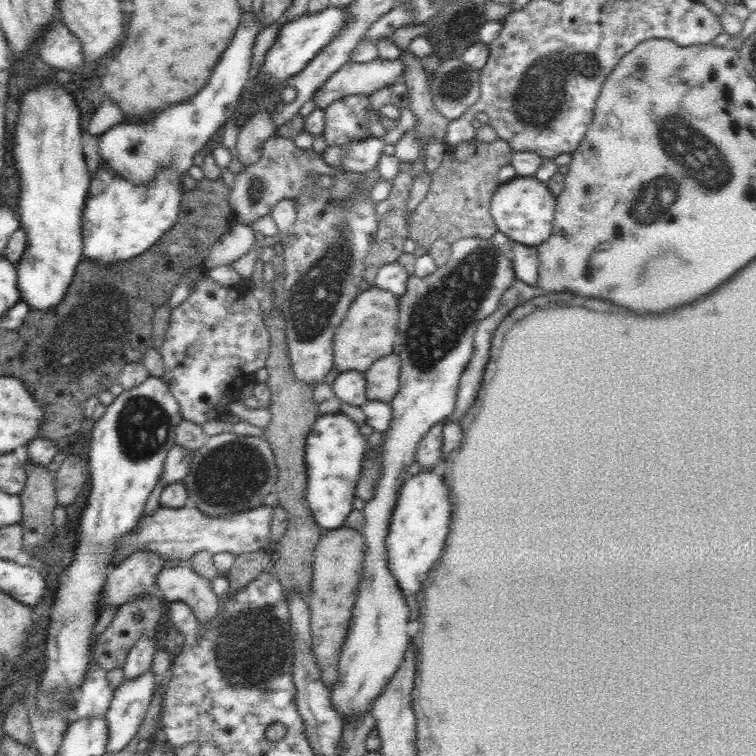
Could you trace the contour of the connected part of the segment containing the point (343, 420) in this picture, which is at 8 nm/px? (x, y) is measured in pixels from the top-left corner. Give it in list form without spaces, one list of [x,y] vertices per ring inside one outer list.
[[[342,412],[320,414],[308,433],[306,499],[314,520],[324,532],[342,527],[353,510],[366,442],[358,424]]]

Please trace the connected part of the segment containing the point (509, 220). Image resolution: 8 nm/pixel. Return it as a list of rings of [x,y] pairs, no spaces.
[[[515,176],[499,184],[491,198],[491,214],[497,230],[512,242],[538,247],[549,240],[555,218],[556,196],[550,192],[545,180],[538,176]]]

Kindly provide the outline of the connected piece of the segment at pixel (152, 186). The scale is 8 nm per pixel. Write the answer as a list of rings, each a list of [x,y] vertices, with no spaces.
[[[102,164],[102,168],[91,176],[89,198],[86,198],[84,206],[81,229],[83,259],[93,261],[95,266],[104,266],[104,264],[110,266],[114,262],[122,262],[122,260],[130,260],[134,256],[140,256],[152,244],[156,244],[164,233],[173,228],[173,224],[176,223],[178,218],[182,195],[185,190],[179,176],[180,174],[174,168],[166,168],[166,170],[158,172],[156,180],[150,182],[148,186],[136,185],[132,180],[126,180],[126,178],[118,176],[114,170],[110,170],[108,166]]]

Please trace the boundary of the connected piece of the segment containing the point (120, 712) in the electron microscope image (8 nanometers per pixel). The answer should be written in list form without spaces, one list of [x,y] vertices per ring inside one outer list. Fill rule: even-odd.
[[[150,668],[140,677],[125,679],[121,685],[118,685],[113,690],[113,700],[105,715],[109,729],[109,742],[106,753],[119,753],[134,739],[142,725],[142,721],[144,721],[145,715],[149,712],[156,684],[157,677],[154,670]]]

